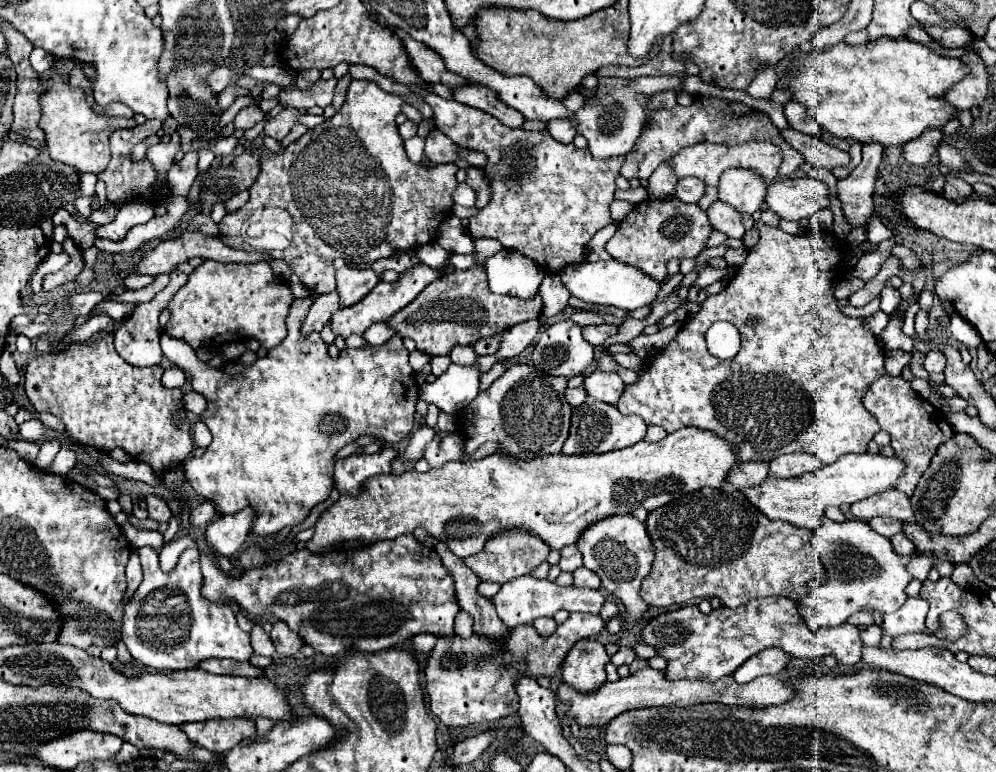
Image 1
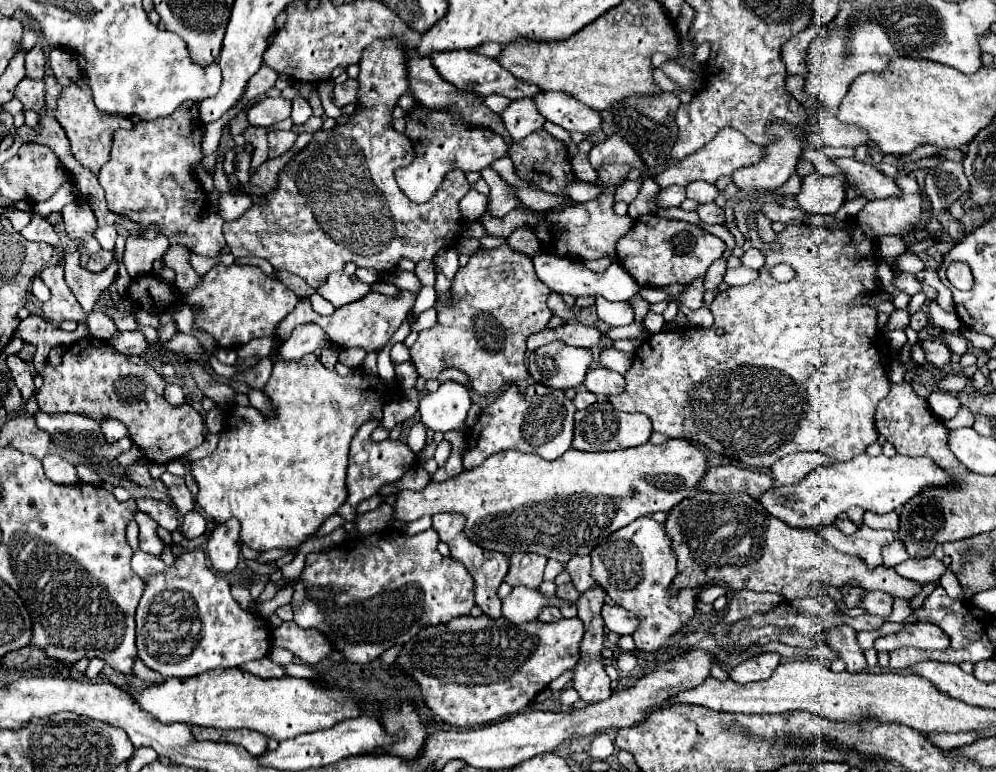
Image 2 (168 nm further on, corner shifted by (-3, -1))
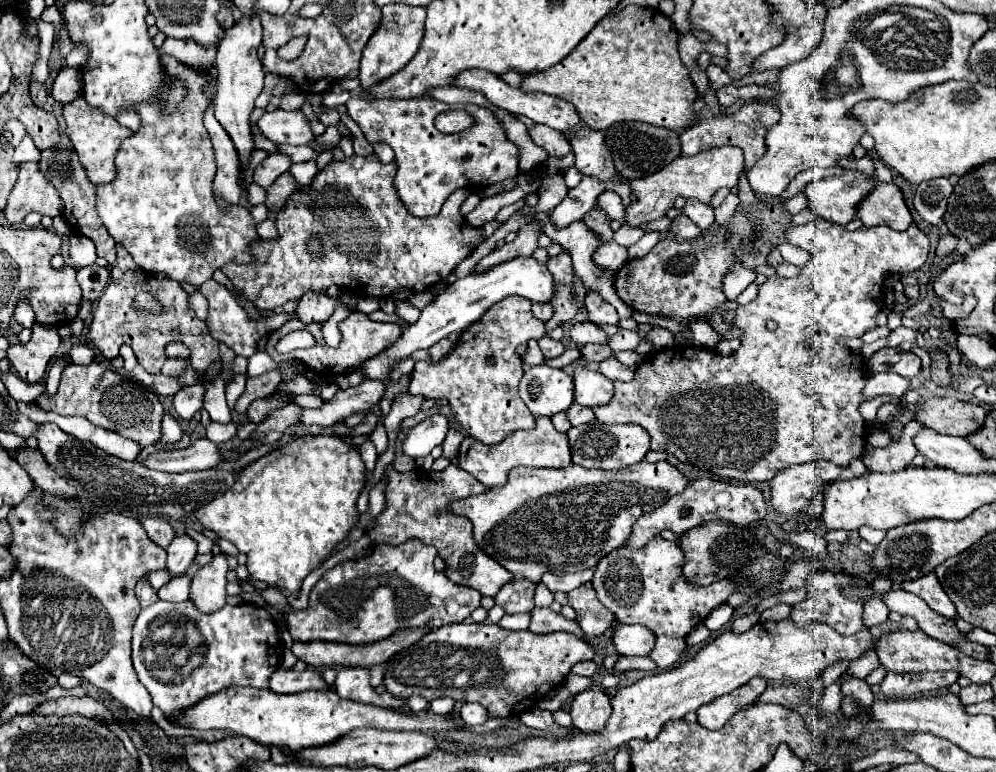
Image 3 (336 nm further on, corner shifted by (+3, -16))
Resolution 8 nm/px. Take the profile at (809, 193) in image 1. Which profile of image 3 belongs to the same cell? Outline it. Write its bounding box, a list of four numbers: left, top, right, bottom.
[805,170,877,226]

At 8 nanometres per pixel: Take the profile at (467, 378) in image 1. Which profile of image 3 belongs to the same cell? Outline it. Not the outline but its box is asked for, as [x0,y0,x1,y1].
[403,412,449,458]

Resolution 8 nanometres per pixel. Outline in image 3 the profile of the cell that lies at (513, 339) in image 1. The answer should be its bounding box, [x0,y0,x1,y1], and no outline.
[539,336,565,358]

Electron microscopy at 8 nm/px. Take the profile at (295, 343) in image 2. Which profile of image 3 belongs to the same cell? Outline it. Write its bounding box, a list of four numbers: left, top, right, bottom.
[235,370,281,416]

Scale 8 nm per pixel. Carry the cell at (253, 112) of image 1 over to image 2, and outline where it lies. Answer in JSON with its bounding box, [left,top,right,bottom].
[247,97,291,127]

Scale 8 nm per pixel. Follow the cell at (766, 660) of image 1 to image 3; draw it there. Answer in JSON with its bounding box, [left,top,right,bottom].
[697,678,765,730]

